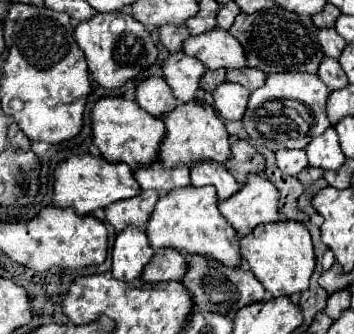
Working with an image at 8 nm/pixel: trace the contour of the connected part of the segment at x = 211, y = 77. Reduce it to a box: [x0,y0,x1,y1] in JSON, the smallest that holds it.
[201,69,225,91]

